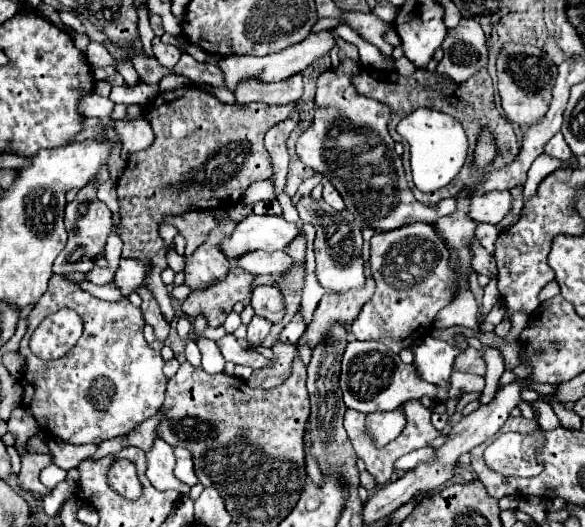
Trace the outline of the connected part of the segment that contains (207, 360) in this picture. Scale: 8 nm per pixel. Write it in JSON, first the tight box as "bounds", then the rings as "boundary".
{"bounds":[196,337,224,373],"boundary":[[[198,337],[196,345],[202,353],[202,369],[208,373],[222,373],[224,371],[224,357],[220,355],[216,341],[210,341],[206,337]]]}

